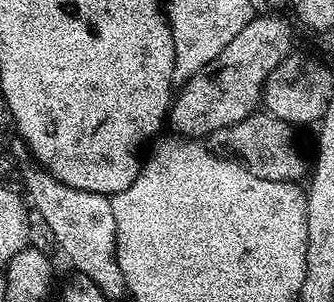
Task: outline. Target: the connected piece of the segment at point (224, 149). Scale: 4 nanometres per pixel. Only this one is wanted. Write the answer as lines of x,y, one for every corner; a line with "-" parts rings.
254,113
245,117
245,121
237,121
237,125
229,125
225,129
217,129
209,136
209,143
224,159
234,159
246,171
261,177
265,181
281,181
282,183
299,183
308,174
309,159
303,156
299,143
295,140
292,124
274,119
266,113

